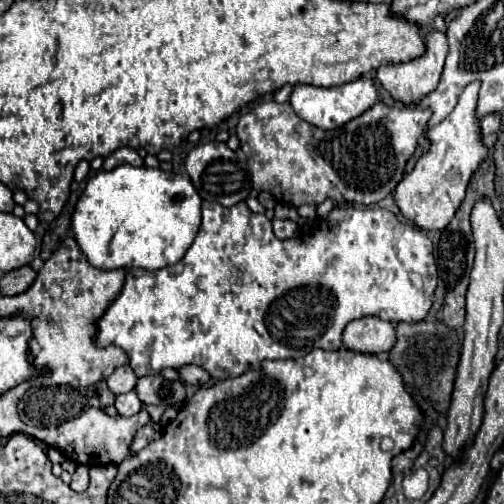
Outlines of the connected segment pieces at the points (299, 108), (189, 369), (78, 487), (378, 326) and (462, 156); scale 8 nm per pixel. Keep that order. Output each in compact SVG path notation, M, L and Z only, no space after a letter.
M358 78L358 80L346 82L342 86L332 86L332 88L318 88L318 86L308 86L308 84L298 84L298 86L294 86L292 96L290 96L290 104L296 110L296 114L302 120L310 122L312 126L318 126L318 128L324 128L324 130L338 128L340 124L346 124L348 120L360 116L376 100L378 100L378 90L376 90L376 82L372 78Z
M182 366L178 368L178 374L180 374L180 380L184 384L206 384L210 380L210 376L200 368L200 366Z
M78 464L76 472L72 474L70 488L76 492L84 492L88 488L88 466L86 464Z
M376 316L352 320L342 332L344 346L356 352L386 354L396 344L396 328L392 322L384 322Z
M470 82L462 92L452 114L440 124L424 132L426 152L418 158L414 170L402 178L394 190L394 200L400 212L424 230L442 230L450 224L460 204L464 202L468 182L478 166L488 158L488 148L482 142L480 118L476 114L480 82Z

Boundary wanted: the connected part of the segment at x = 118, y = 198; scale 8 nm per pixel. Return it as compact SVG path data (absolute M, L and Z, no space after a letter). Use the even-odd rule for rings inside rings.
M120 164L88 180L72 216L72 230L84 256L96 268L160 270L180 262L192 246L202 220L200 204L202 200L188 176Z

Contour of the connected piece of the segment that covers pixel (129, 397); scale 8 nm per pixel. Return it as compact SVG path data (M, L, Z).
M134 390L128 392L128 394L116 396L116 404L114 406L116 406L118 414L122 414L122 416L134 416L134 414L138 414L142 410L142 402L138 400Z

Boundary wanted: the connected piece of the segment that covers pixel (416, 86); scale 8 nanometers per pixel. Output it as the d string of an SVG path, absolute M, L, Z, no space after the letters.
M432 32L426 36L426 52L416 58L410 60L406 64L388 64L388 66L380 66L376 72L376 78L380 82L380 86L396 100L402 102L404 106L416 106L424 96L428 96L430 92L436 90L442 70L444 70L444 62L448 56L448 40L444 32Z

